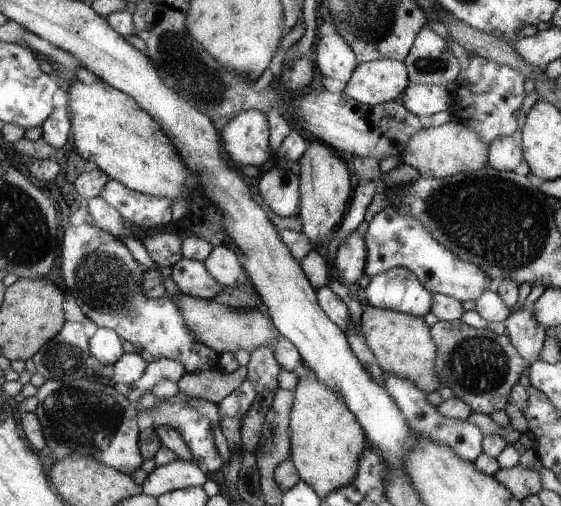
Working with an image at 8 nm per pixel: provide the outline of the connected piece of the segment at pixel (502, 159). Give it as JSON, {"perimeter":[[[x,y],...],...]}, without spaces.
{"perimeter":[[[514,135],[496,138],[489,148],[486,165],[497,171],[514,173],[522,163],[523,147],[520,138]]]}

